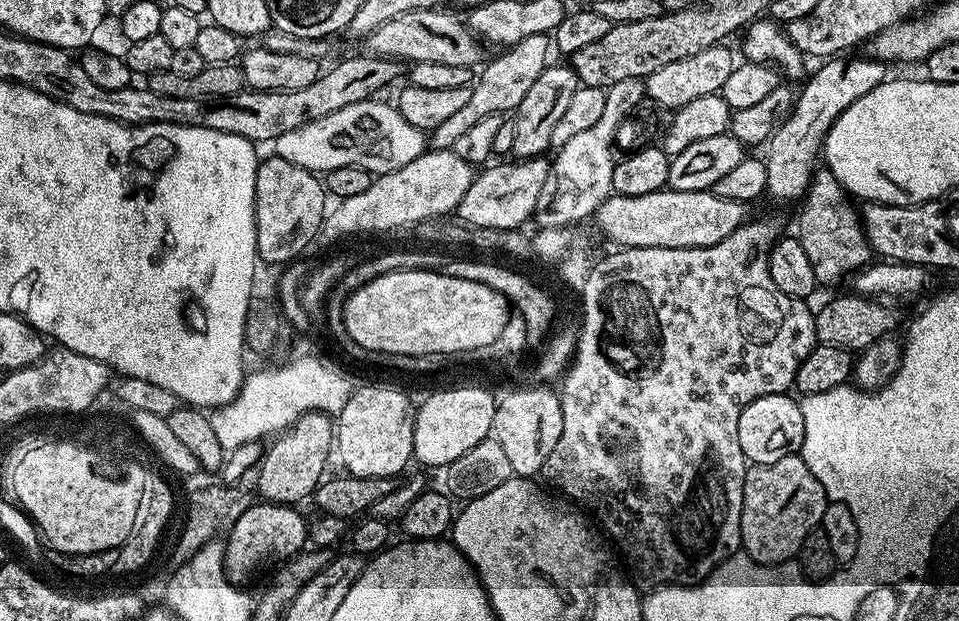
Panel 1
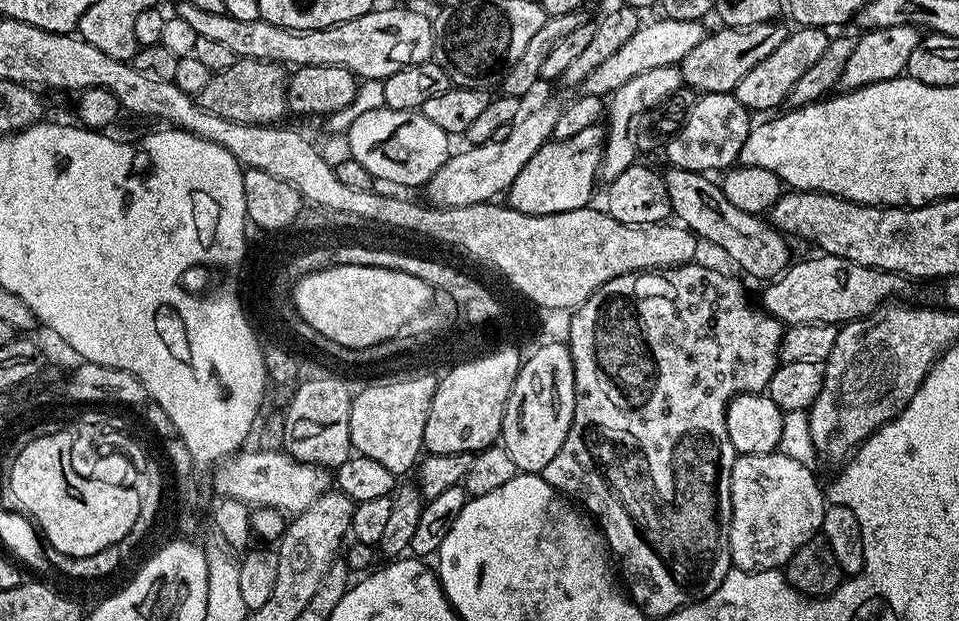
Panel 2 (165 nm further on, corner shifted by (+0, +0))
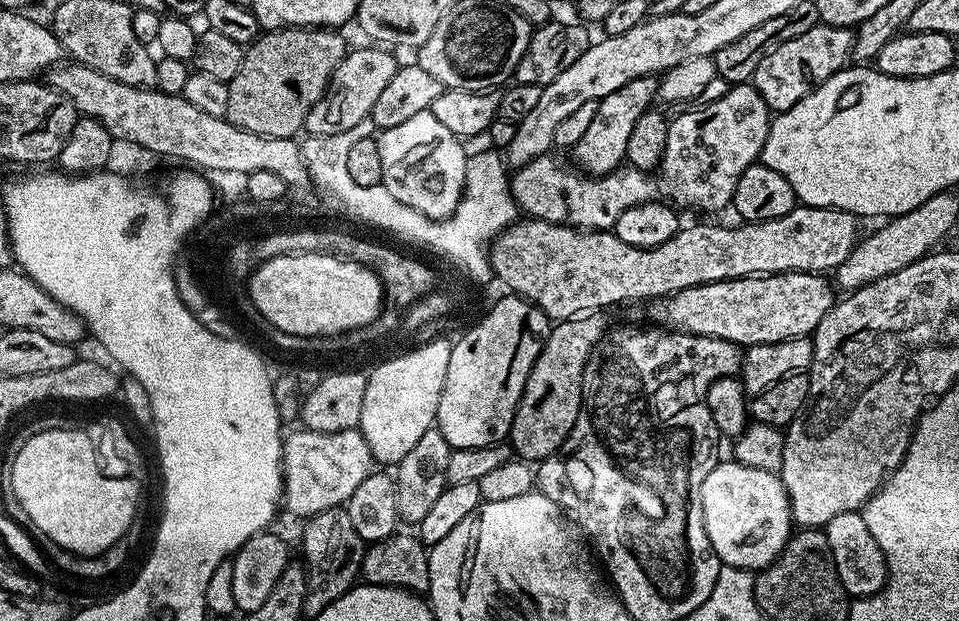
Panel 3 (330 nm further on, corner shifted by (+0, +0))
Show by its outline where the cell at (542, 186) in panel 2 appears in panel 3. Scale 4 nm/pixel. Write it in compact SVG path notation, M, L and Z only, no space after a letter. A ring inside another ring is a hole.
M656 76L634 78L626 82L626 86L622 86L614 94L606 94L606 98L599 100L596 105L594 122L590 122L586 134L578 138L574 149L577 160L575 163L585 173L594 176L607 176L609 172L617 171L621 167L619 164L625 163L626 146L630 142L630 133L634 131L634 122L638 122L643 112L649 111L651 104L648 103L652 99L655 101L657 96L658 80Z

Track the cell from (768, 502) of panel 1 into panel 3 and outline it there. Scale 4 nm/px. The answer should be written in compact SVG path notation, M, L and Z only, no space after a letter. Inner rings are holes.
M735 458L721 459L714 466L714 470L706 474L706 482L702 482L702 518L706 534L710 538L710 546L714 554L718 554L721 565L729 568L747 568L753 574L770 566L770 562L778 558L788 539L794 535L790 498L779 475L770 470L740 464Z

